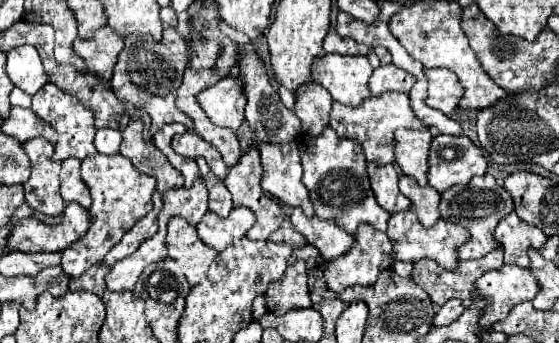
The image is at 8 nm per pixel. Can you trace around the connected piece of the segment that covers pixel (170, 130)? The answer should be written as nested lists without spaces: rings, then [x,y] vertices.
[[[167,124],[167,126],[163,126],[163,128],[155,134],[153,142],[155,142],[155,146],[161,150],[161,144],[163,144],[165,140],[171,142],[171,138],[173,138],[175,134],[183,134],[183,132],[185,132],[185,126],[183,126],[183,124]]]

